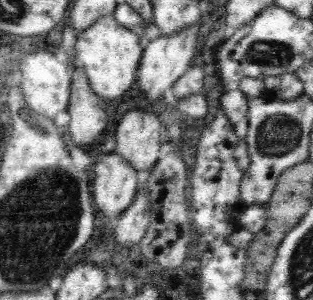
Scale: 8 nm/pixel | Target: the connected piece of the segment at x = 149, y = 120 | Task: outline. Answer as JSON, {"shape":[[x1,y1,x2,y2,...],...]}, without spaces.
{"shape":[[131,109,115,131,117,146,113,153,127,161,135,171,147,171,161,158,159,138,162,121,144,109]]}

